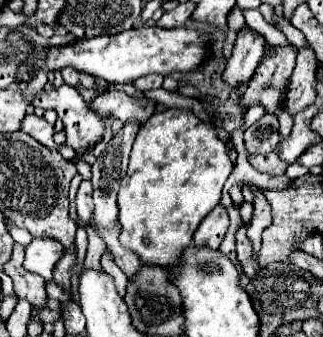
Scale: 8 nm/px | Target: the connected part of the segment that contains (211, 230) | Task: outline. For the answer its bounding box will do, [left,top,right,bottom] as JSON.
[194,206,228,250]

